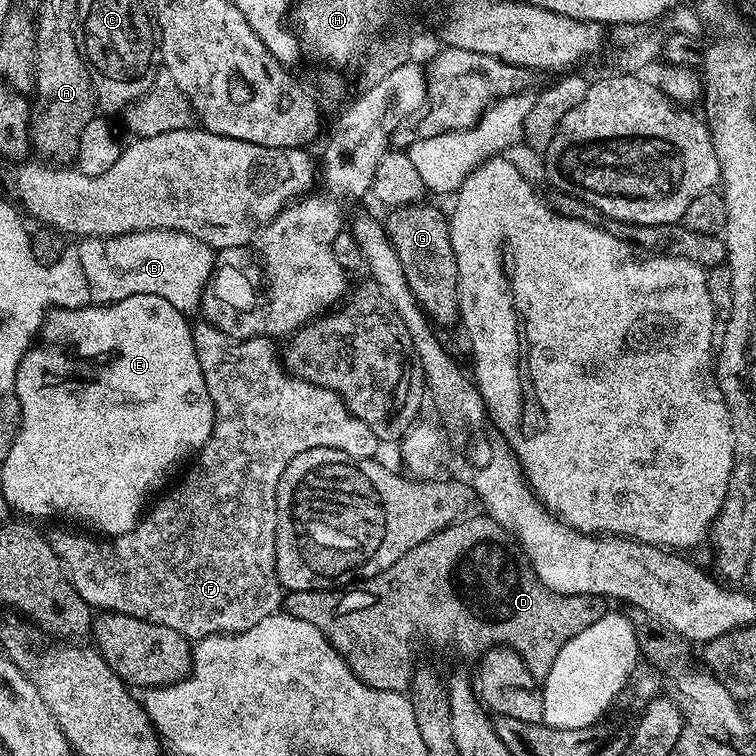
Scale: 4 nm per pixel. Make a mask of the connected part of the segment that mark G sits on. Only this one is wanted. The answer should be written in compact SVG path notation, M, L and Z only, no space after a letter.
M419 202L393 207L387 214L388 220L383 226L388 231L390 242L394 246L394 254L398 254L398 262L402 262L402 274L406 274L406 282L414 294L416 303L424 309L424 315L433 325L452 324L461 319L460 314L460 279L458 278L458 262L454 254L454 246L450 242L449 217L444 216L432 204Z

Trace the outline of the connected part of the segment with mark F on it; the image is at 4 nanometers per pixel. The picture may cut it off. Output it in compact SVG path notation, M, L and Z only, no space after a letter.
M200 322L200 325L197 323L193 327L192 337L198 354L198 362L202 366L202 374L206 378L206 390L210 390L216 417L206 446L187 469L188 480L182 481L181 484L173 483L170 490L165 491L151 505L150 511L132 532L108 539L97 538L83 531L80 531L81 533L67 532L66 529L60 528L57 532L47 533L46 539L48 545L54 550L54 554L58 554L58 558L64 563L64 571L68 581L74 586L74 590L78 590L80 597L87 604L91 604L93 609L142 618L158 626L170 626L170 630L178 630L178 634L187 636L189 641L195 642L204 636L218 636L225 632L245 632L250 630L250 626L258 626L262 618L277 615L281 611L286 592L280 587L280 579L276 573L276 491L280 480L284 477L286 466L290 466L290 462L298 458L298 454L311 448L337 448L351 456L353 460L371 460L377 455L376 451L380 448L381 437L378 432L378 437L376 437L376 432L372 429L375 427L369 426L359 416L352 415L348 405L344 403L343 396L337 392L331 392L328 388L313 384L311 380L293 378L289 375L278 355L278 348L272 345L275 343L269 337L256 336L253 340L233 342L223 336L214 325L207 322Z

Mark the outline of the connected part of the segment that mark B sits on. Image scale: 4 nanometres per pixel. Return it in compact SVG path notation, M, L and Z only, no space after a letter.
M161 228L121 236L94 236L81 239L79 244L78 255L82 270L86 274L88 295L97 304L111 304L113 300L130 298L134 294L158 294L158 298L166 298L166 302L170 302L174 310L192 314L192 311L200 308L200 298L204 295L218 263L217 253L206 242L185 232Z

